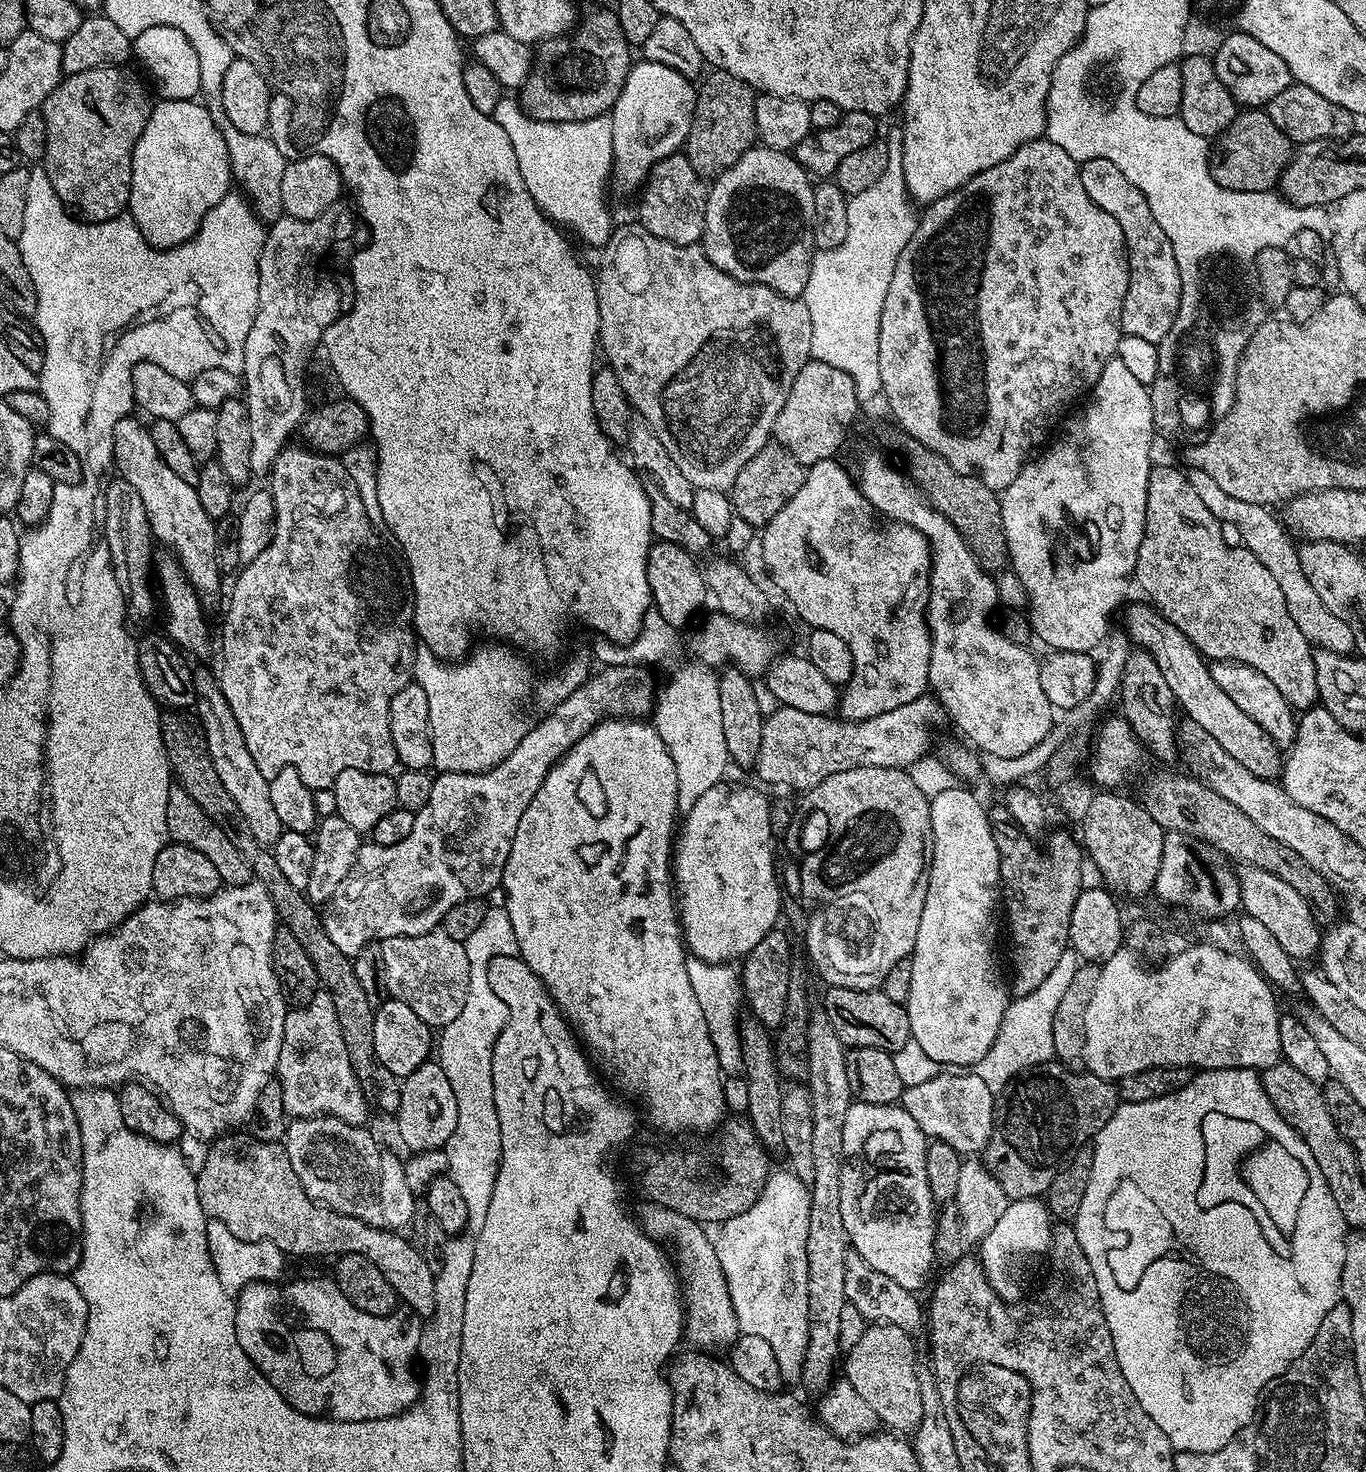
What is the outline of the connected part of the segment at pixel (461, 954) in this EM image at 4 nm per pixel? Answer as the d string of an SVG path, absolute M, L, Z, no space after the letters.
M433 930L417 936L395 936L379 941L382 962L386 970L386 992L398 1002L406 1002L429 1028L444 1028L462 1006L466 1006L466 994L470 986L470 958L466 958L463 940L450 938L442 930Z

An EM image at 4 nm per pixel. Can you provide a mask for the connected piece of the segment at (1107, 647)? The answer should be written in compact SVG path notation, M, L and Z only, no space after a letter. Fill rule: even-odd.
M1109 631L1106 643L1103 645L1104 653L1098 656L1096 660L1096 677L1094 678L1094 690L1090 690L1090 694L1086 694L1086 698L1082 698L1082 702L1078 706L1067 709L1063 713L1064 716L1055 721L1050 730L1050 734L1046 734L1046 738L1042 738L1042 742L1038 742L1038 746L1034 746L1034 750L1026 750L1026 754L1018 754L1018 758L998 758L998 754L983 753L982 756L982 772L986 777L989 776L996 784L1004 784L1003 786L1012 786L1017 782L1024 782L1027 776L1036 776L1040 771L1047 769L1049 764L1061 751L1063 744L1067 742L1068 735L1079 726L1083 720L1088 720L1091 716L1102 711L1108 703L1117 699L1120 691L1120 683L1122 682L1122 666L1126 666L1126 658L1130 651L1130 641L1123 631Z

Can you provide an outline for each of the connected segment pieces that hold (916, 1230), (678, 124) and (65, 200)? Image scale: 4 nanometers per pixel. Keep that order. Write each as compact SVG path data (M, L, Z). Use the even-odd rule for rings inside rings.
M853 1102L850 1110L846 1110L846 1123L842 1125L842 1222L846 1226L846 1234L850 1241L851 1251L857 1252L874 1270L886 1274L886 1278L894 1278L898 1286L914 1293L921 1291L920 1287L928 1280L932 1272L932 1264L937 1263L934 1240L936 1238L936 1218L938 1215L938 1202L930 1194L930 1182L926 1178L926 1150L930 1140L923 1130L910 1118L910 1114L903 1106L896 1104L862 1104Z
M645 59L633 63L610 113L614 134L610 180L613 189L635 193L657 162L683 149L694 118L696 90L697 85L689 77L670 70L670 66L658 66L658 62Z
M109 66L64 76L60 85L44 100L46 150L42 167L50 178L50 186L54 186L54 194L58 194L65 208L85 222L101 224L113 220L128 207L134 146L138 138L142 138L142 130L146 130L153 105L143 82L128 70L124 66Z

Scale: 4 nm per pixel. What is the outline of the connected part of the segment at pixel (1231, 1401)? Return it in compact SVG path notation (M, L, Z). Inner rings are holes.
M1210 1068L1207 1070L1200 1070L1193 1075L1192 1080L1186 1086L1178 1089L1176 1092L1166 1094L1162 1098L1150 1098L1150 1102L1130 1102L1129 1104L1121 1103L1120 1107L1116 1109L1116 1113L1110 1117L1109 1120L1103 1124L1100 1131L1095 1133L1094 1141L1096 1145L1090 1148L1092 1154L1092 1169L1090 1170L1090 1182L1087 1184L1086 1194L1082 1198L1082 1206L1078 1206L1078 1214L1074 1221L1076 1230L1076 1237L1082 1246L1082 1250L1086 1254L1086 1262L1090 1262L1090 1270L1094 1272L1094 1280L1096 1283L1096 1293L1100 1296L1100 1305L1104 1311L1106 1324L1110 1326L1111 1337L1114 1338L1114 1350L1118 1358L1118 1366L1122 1366L1122 1374L1126 1374L1126 1382L1130 1382L1130 1390L1134 1390L1134 1398L1138 1398L1138 1402L1142 1406L1142 1410L1146 1410L1146 1414L1150 1414L1150 1418L1154 1418L1154 1422L1158 1422L1158 1430L1162 1430L1162 1434L1166 1434L1166 1438L1172 1443L1173 1449L1176 1452L1213 1452L1214 1450L1222 1450L1222 1446L1226 1446L1226 1442L1230 1442L1230 1438L1234 1438L1234 1434L1238 1434L1238 1430L1242 1430L1249 1424L1249 1422L1256 1416L1257 1407L1265 1395L1266 1389L1273 1382L1283 1376L1284 1371L1292 1366L1292 1363L1298 1359L1300 1355L1306 1350L1306 1346L1310 1346L1310 1342L1314 1338L1314 1334L1318 1334L1318 1326L1322 1326L1322 1318L1326 1318L1326 1314L1330 1314L1330 1310L1334 1305L1341 1303L1342 1297L1340 1295L1340 1279L1342 1278L1342 1262L1346 1258L1346 1246L1344 1245L1346 1239L1346 1225L1342 1218L1342 1210L1338 1210L1338 1204L1334 1202L1334 1196L1330 1192L1330 1186L1327 1185L1327 1180L1322 1176L1322 1170L1314 1162L1313 1156L1310 1154L1310 1146L1306 1146L1306 1142L1297 1134L1294 1128L1291 1128L1282 1118L1282 1114L1273 1104L1271 1098L1268 1097L1264 1090L1263 1079L1251 1068ZM1254 1170L1264 1170L1264 1186L1276 1186L1276 1188L1266 1188L1264 1190L1264 1200L1258 1196L1258 1192L1254 1190L1248 1192L1248 1188L1254 1188L1246 1176L1246 1172L1254 1172ZM1122 1184L1134 1184L1136 1188L1136 1222L1128 1222L1126 1218L1126 1210L1128 1208L1120 1208L1120 1218L1116 1224L1112 1226L1112 1222L1108 1224L1108 1202L1114 1198L1114 1194L1118 1192L1118 1188ZM1136 1250L1136 1258L1128 1260L1128 1262L1136 1262L1136 1294L1122 1294L1118 1288L1114 1288L1114 1280L1112 1276L1112 1268L1110 1268L1110 1256L1114 1254L1124 1254L1124 1252L1134 1252Z

